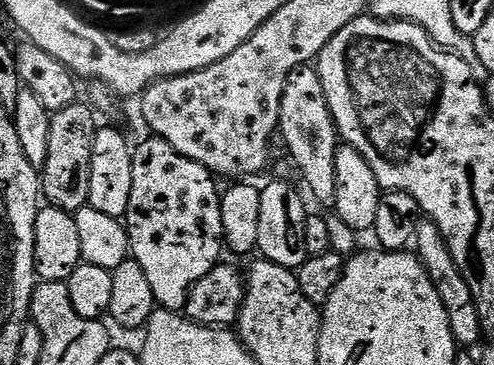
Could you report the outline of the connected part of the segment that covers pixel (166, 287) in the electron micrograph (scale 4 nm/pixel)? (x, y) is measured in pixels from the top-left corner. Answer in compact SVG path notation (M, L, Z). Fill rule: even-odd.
M164 140L149 141L132 153L132 185L126 217L128 247L131 259L142 266L157 305L183 313L190 290L221 263L220 251L223 253L226 248L221 193L218 188L216 192L217 181L207 168L178 154Z

